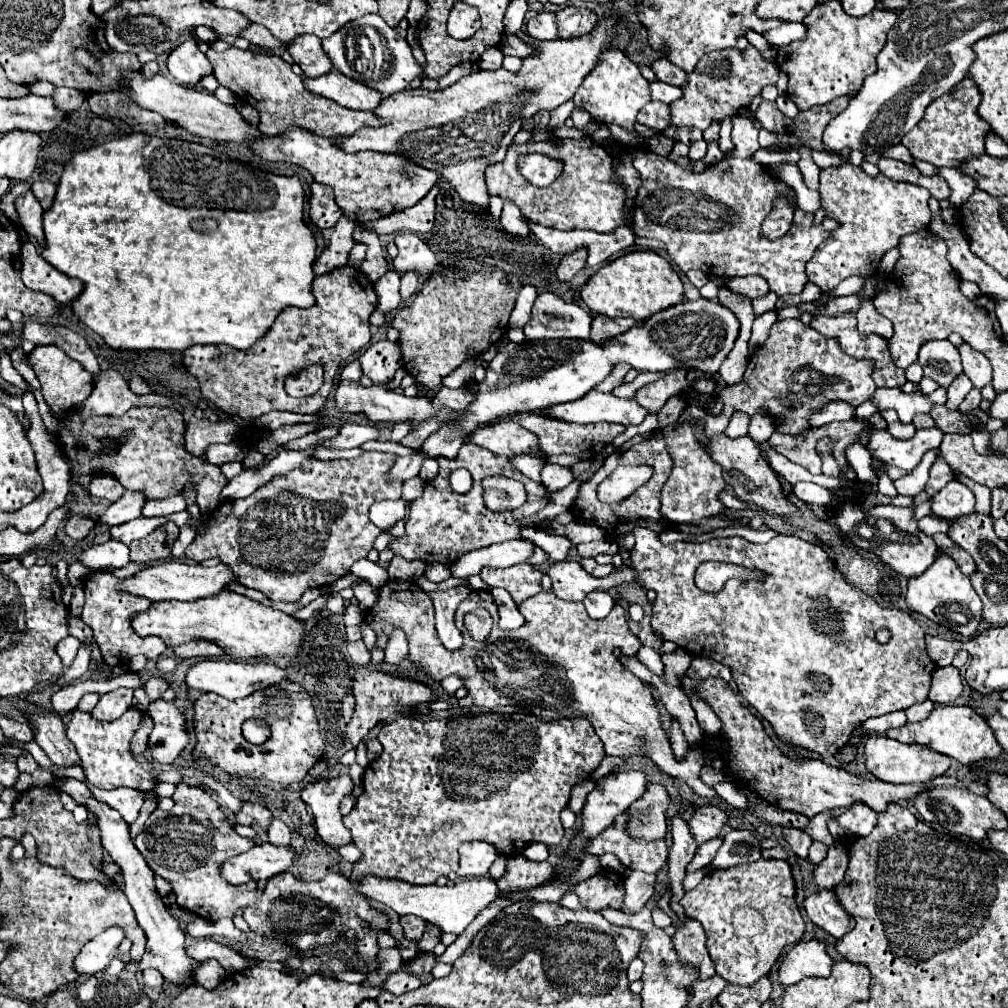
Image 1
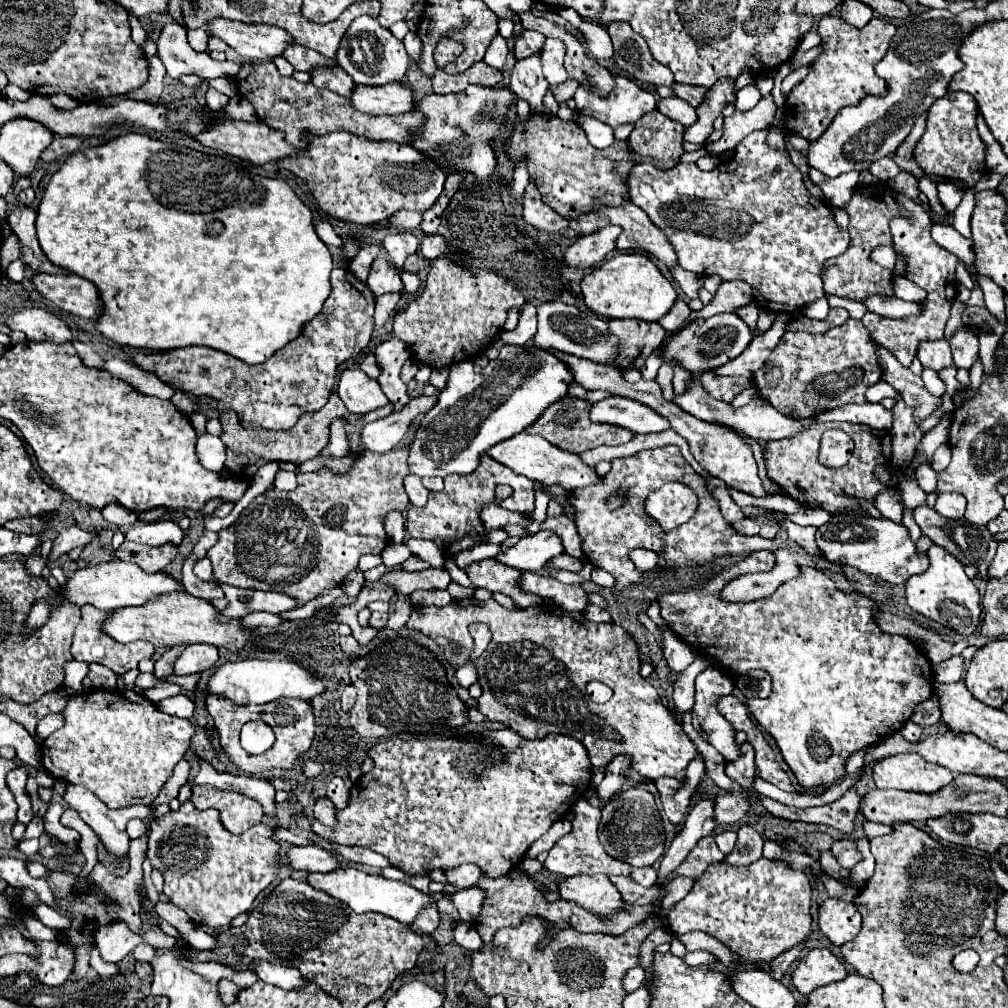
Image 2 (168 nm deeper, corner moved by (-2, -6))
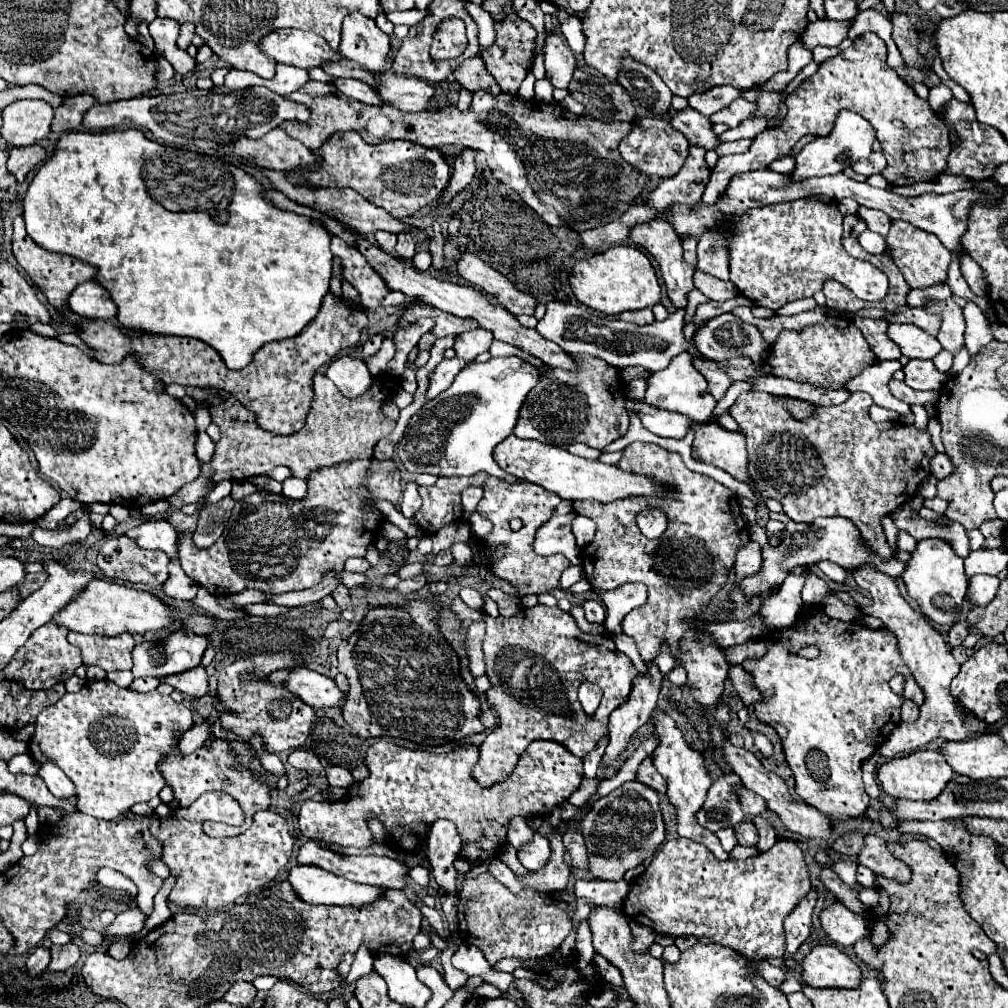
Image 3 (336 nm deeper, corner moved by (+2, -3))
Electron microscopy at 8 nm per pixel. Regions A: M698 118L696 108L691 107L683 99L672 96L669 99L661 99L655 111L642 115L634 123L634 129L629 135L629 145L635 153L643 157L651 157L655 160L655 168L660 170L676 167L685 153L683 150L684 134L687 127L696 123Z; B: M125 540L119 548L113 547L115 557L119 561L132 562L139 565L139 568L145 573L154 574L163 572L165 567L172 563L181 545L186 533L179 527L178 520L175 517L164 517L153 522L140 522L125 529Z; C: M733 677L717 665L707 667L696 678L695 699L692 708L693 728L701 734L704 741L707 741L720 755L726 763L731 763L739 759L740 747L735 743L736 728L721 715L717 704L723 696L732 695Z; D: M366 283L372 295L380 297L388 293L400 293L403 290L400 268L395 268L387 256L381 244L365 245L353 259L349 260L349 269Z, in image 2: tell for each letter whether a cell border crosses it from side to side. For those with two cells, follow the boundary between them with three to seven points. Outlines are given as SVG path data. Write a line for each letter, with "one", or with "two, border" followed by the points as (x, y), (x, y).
A: two, border (656, 110), (671, 118), (686, 127)
B: two, border (126, 538), (150, 546), (159, 546), (166, 543), (177, 546)
C: one
D: two, border (384, 255), (377, 256), (372, 261), (366, 282)

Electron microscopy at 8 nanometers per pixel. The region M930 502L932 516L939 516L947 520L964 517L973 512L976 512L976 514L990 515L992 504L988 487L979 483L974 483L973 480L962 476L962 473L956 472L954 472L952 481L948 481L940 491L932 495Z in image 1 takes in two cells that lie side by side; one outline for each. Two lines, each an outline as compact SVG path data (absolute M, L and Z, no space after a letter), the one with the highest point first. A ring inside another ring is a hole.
M954 472L954 479L964 482L965 485L967 485L973 491L976 498L976 514L990 515L992 502L988 487L985 487L985 485L981 485L979 483L974 483L973 480L962 476L962 473Z
M953 478L932 495L930 502L932 516L954 520L975 512L976 498L971 488Z

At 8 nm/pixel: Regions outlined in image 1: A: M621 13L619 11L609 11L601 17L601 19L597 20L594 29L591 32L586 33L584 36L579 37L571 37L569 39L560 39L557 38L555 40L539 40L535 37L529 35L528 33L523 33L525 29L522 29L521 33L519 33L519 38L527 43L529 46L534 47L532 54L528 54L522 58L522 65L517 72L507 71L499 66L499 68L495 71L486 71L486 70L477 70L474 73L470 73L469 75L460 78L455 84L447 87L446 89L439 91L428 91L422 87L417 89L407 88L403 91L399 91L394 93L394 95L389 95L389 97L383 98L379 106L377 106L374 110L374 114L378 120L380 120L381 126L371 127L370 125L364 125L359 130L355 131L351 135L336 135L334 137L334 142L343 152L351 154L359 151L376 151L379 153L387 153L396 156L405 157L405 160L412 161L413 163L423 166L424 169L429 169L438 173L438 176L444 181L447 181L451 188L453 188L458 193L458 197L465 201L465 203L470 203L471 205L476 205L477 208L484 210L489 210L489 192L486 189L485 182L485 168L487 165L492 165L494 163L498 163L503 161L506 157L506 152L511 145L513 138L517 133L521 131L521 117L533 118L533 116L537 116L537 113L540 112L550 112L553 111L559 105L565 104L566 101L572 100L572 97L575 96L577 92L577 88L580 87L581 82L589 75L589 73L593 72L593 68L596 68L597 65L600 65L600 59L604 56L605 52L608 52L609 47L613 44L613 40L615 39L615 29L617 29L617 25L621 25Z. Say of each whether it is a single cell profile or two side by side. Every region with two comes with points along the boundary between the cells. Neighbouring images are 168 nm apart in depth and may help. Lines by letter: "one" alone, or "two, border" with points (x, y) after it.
A: one

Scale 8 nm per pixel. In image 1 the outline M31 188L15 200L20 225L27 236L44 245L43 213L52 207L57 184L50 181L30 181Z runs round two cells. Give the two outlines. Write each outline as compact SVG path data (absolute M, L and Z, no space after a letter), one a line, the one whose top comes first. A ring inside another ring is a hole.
M31 180L31 191L39 199L43 211L52 207L55 194L57 194L57 184L50 181Z
M31 188L15 200L20 225L27 236L33 236L39 245L44 245L43 209Z

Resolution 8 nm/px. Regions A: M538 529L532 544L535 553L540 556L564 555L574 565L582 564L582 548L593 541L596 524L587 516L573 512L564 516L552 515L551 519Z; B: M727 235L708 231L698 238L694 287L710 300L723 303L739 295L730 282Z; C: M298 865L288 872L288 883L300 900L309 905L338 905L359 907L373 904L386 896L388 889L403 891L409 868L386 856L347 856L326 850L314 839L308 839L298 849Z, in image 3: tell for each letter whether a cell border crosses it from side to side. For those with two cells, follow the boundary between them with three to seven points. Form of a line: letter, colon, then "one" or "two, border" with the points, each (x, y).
A: two, border (573, 514), (571, 531), (576, 544), (581, 549)
B: two, border (696, 269), (700, 269), (723, 280), (729, 280)
C: two, border (298, 865), (318, 865), (352, 881), (384, 886), (387, 889)

